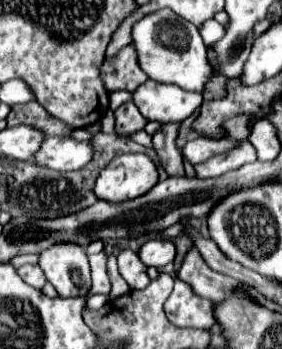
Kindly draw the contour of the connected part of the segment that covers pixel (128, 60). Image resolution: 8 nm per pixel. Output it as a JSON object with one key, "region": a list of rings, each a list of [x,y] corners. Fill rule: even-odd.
{"region":[[[126,46],[116,56],[104,58],[100,66],[100,78],[104,82],[106,92],[116,92],[116,90],[134,92],[140,84],[148,80],[148,76],[138,66],[134,46]]]}

